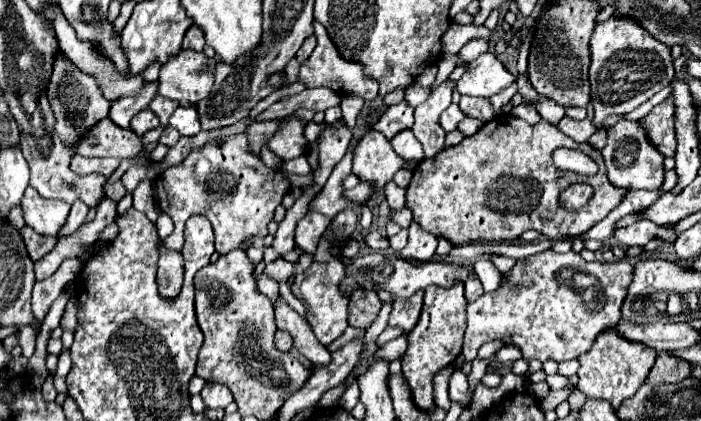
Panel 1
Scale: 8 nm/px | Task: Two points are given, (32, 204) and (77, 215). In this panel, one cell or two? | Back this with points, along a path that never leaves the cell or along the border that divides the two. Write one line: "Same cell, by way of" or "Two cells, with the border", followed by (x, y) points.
Two cells, with the border (57, 236), (58, 232), (60, 231), (60, 228), (62, 227), (62, 224), (64, 224), (66, 218), (68, 217), (68, 214), (70, 213), (71, 205)

